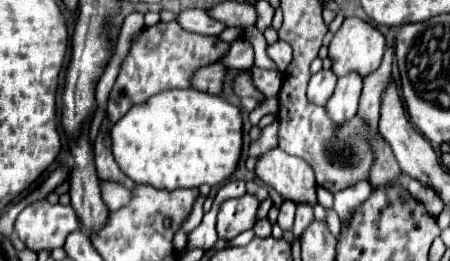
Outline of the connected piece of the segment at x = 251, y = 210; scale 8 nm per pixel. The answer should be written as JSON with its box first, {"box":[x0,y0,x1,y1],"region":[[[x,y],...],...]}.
{"box":[218,194,258,240],"region":[[[244,194],[240,198],[230,198],[220,204],[218,210],[218,236],[222,240],[230,240],[244,230],[250,230],[256,222],[258,200],[252,194]]]}

